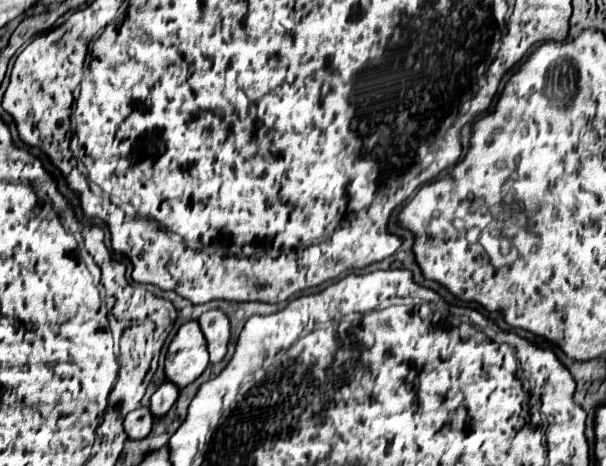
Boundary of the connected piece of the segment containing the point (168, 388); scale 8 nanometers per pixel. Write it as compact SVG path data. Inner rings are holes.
M164 381L156 389L156 393L152 395L152 399L150 399L150 411L152 411L152 415L154 417L166 415L170 411L170 407L174 405L176 399L178 399L178 387L174 383L170 383L170 381Z

